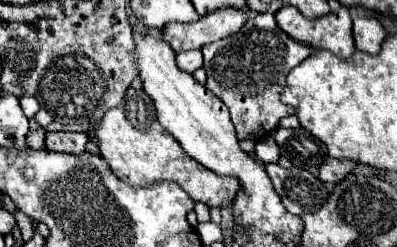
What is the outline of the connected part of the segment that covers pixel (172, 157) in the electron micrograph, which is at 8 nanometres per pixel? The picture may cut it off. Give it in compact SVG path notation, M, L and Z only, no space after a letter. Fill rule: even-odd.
M128 89L124 101L104 115L91 139L114 175L132 187L150 187L154 183L172 181L190 193L192 201L202 201L208 207L228 207L240 191L236 177L220 177L184 153L178 141L158 123L154 103L144 91Z

